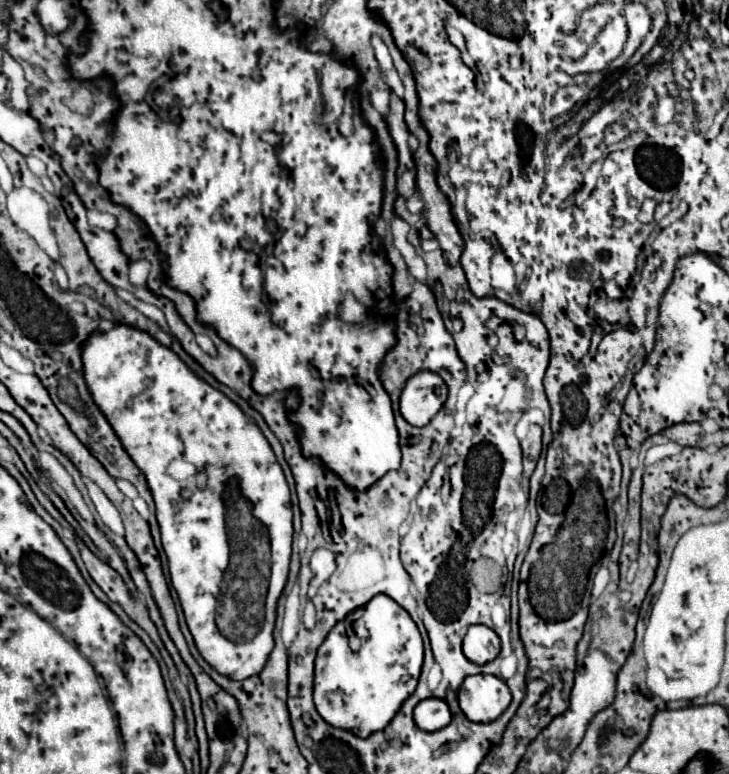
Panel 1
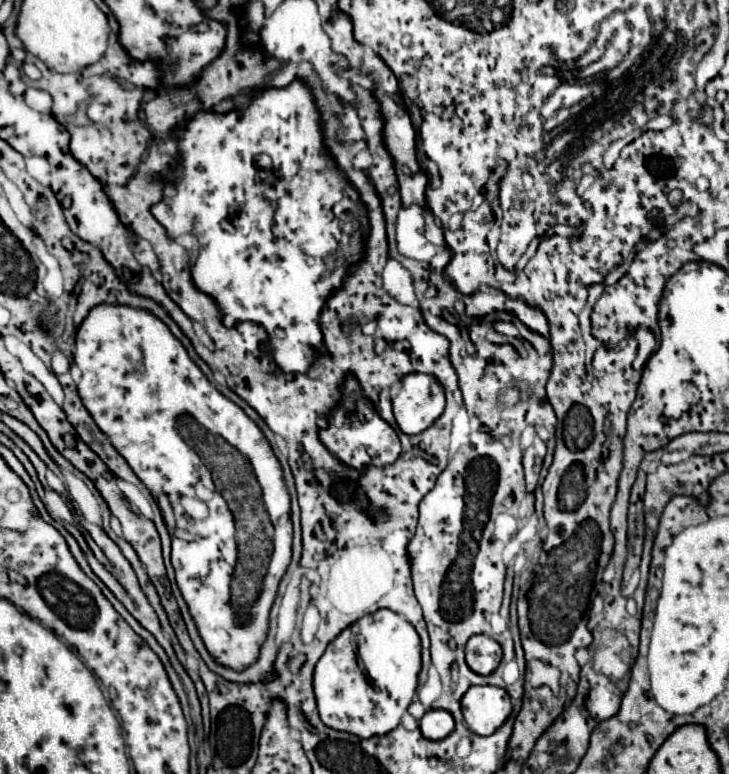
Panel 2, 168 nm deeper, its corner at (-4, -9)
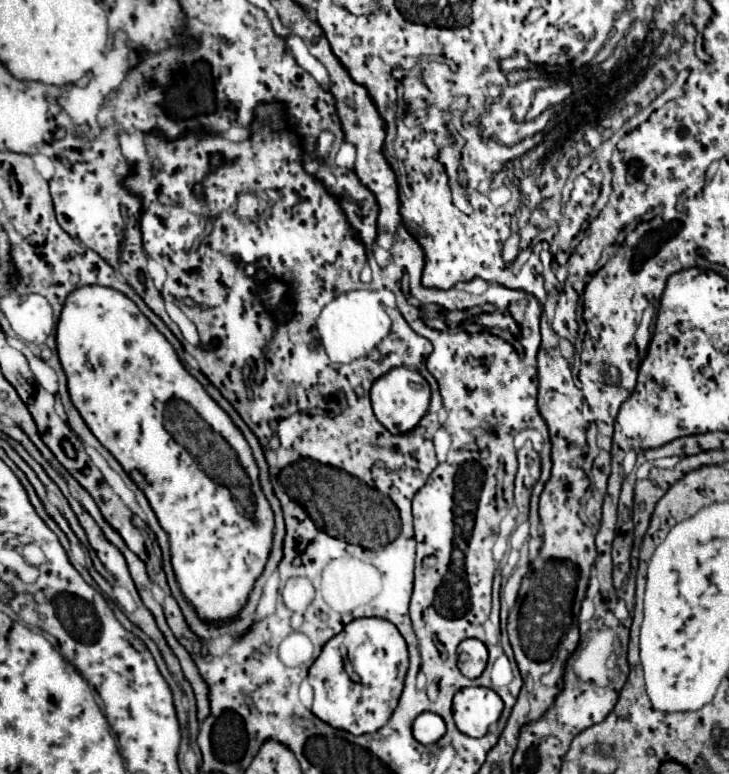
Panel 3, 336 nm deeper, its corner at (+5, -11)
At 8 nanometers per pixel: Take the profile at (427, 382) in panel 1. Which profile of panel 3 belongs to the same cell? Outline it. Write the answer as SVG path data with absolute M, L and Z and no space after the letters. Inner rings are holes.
M393 368L385 376L377 378L373 388L371 388L371 402L373 402L373 412L377 420L391 432L391 434L403 434L413 430L419 420L427 414L429 410L429 398L431 398L431 388L427 380L409 368Z

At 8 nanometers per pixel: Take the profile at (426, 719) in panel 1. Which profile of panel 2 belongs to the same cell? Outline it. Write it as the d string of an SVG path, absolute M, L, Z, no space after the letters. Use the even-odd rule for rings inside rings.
M428 710L420 720L420 730L428 740L442 740L454 730L454 718L446 710Z

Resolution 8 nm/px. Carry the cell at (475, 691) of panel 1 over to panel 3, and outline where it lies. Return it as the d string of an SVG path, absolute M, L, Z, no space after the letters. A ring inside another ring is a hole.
M461 688L453 698L453 718L457 728L471 736L485 736L487 728L499 720L503 700L491 688Z

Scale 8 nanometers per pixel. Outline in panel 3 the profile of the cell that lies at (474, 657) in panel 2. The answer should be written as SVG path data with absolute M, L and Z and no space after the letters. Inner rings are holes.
M475 638L463 640L457 648L457 654L459 654L459 670L463 672L463 676L467 678L481 676L489 658L487 648L481 640L475 640Z

